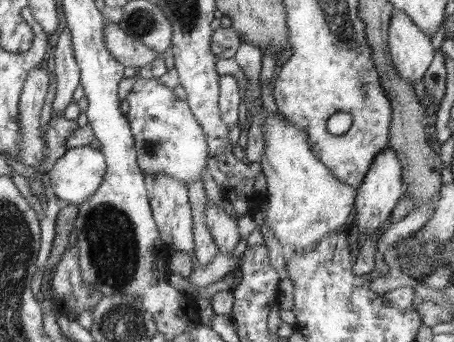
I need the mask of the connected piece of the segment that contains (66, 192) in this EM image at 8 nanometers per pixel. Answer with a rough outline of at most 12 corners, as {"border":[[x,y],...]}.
{"border":[[90,145],[67,148],[49,170],[62,204],[79,206],[104,182],[108,162]]}

